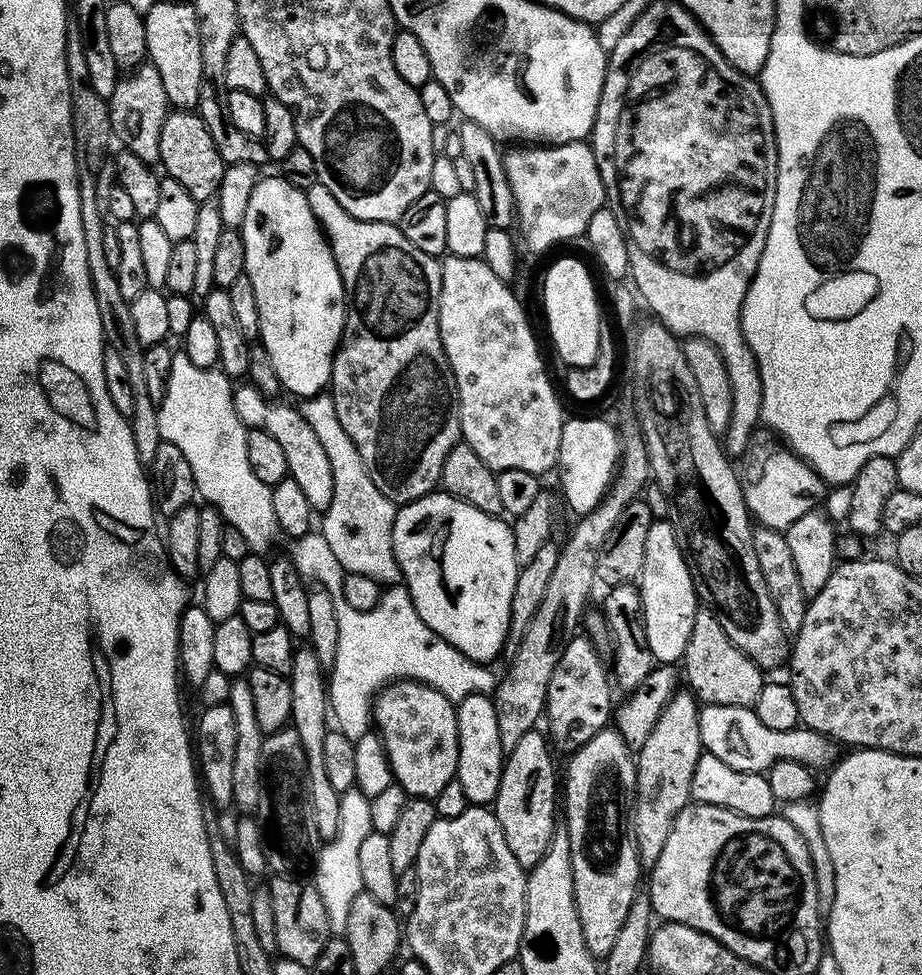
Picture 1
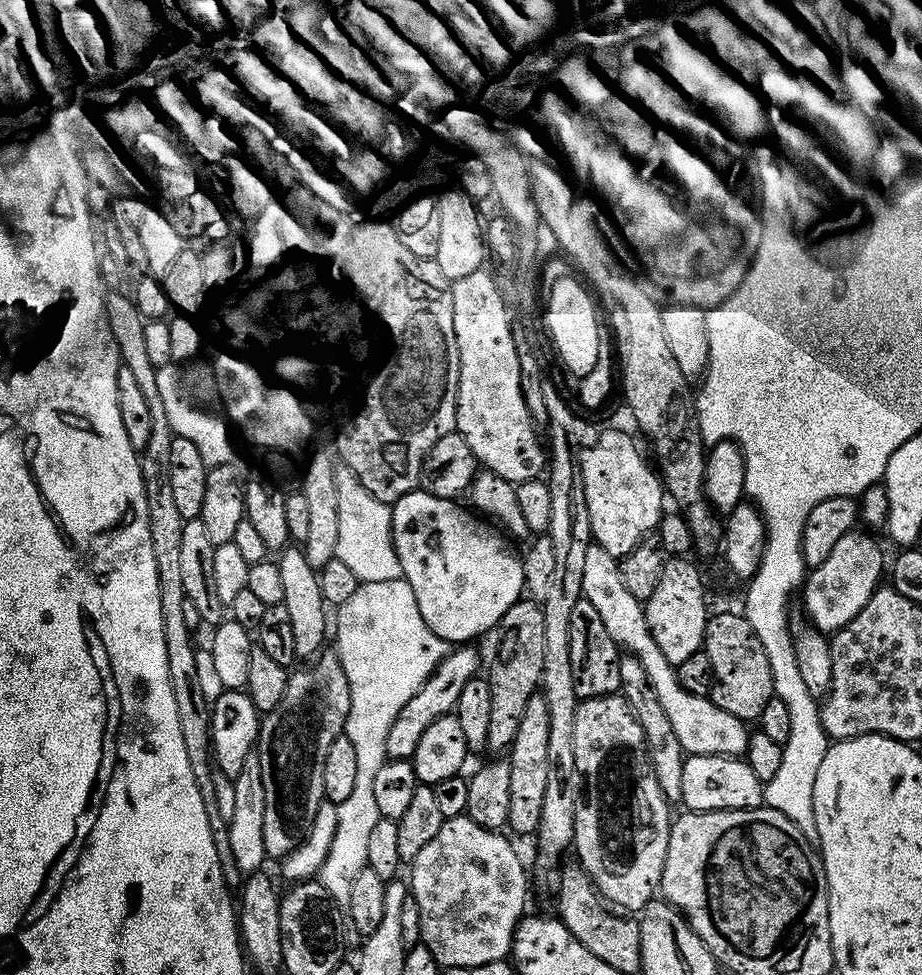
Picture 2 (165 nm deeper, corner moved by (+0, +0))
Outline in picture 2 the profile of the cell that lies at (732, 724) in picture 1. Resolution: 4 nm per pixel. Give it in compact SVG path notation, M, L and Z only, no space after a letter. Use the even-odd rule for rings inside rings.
M595 542L586 550L582 590L583 599L589 600L598 609L610 638L614 638L625 653L642 662L646 676L650 678L650 686L654 686L654 694L658 694L658 702L662 702L662 710L666 710L666 715L670 717L674 734L678 734L678 742L682 742L685 753L693 756L743 757L748 750L749 725L734 718L734 714L726 714L726 710L718 710L708 696L690 694L681 686L677 669L664 657L662 650L658 650L658 642L654 642L654 634L650 634L643 603L634 598L634 594L630 594L622 583L617 557L606 554L604 547Z

